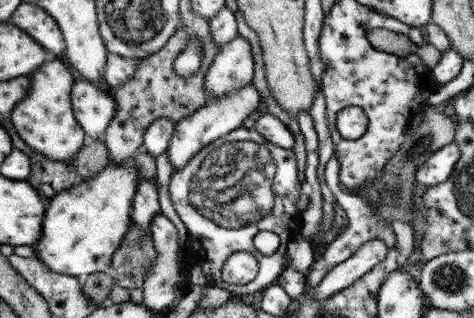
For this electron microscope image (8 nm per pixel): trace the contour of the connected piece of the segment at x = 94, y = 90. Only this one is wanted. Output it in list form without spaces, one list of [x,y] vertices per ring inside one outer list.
[[[90,81],[76,82],[72,86],[72,106],[74,106],[75,116],[78,118],[80,125],[87,131],[88,136],[93,139],[101,138],[112,120],[116,118],[116,98],[111,96],[106,87],[96,86]]]

